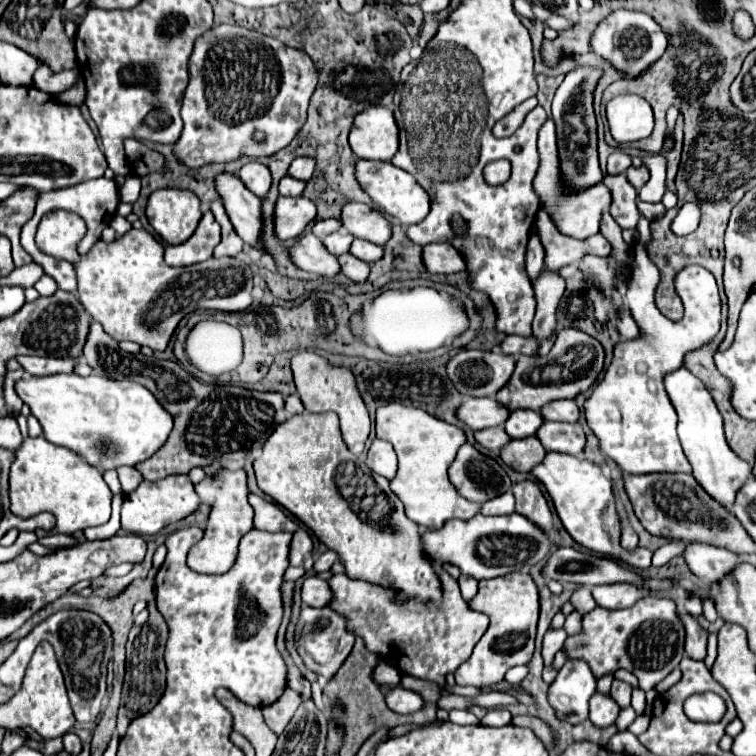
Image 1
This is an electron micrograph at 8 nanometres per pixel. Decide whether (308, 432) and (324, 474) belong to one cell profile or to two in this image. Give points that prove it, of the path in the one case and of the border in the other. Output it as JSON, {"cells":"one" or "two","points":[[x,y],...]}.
{"cells":"one","points":[[319,455]]}

